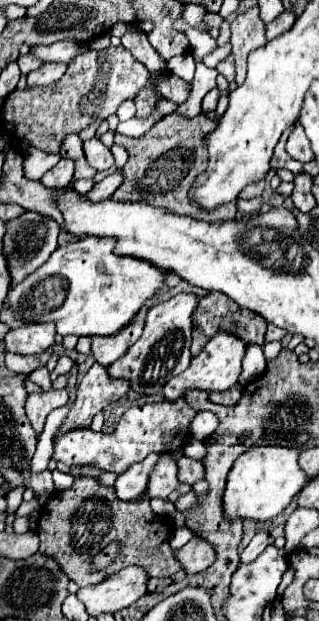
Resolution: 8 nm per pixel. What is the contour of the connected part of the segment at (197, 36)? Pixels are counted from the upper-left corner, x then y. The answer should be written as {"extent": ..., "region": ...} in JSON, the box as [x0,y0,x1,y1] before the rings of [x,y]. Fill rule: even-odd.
{"extent":[176,19,216,61],"region":[[[184,19],[182,21],[176,21],[176,27],[180,31],[186,33],[186,37],[190,39],[190,45],[192,45],[192,55],[196,61],[202,61],[204,55],[208,55],[210,51],[216,49],[216,39],[212,39],[206,31],[200,31],[196,27],[190,27]]]}

